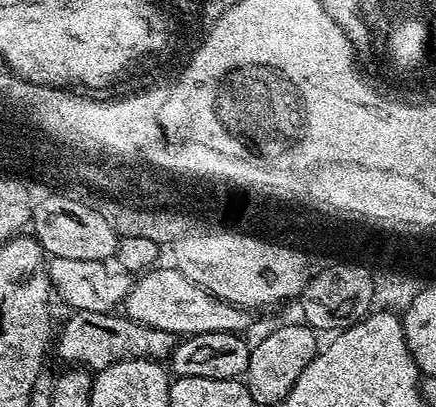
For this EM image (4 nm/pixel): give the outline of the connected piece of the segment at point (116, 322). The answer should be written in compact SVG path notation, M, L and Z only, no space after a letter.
M78 310L68 315L61 335L56 335L55 348L63 361L77 368L96 372L123 360L150 358L153 362L164 363L177 347L178 335L163 332L161 328L151 328L126 318L124 313L87 312Z

